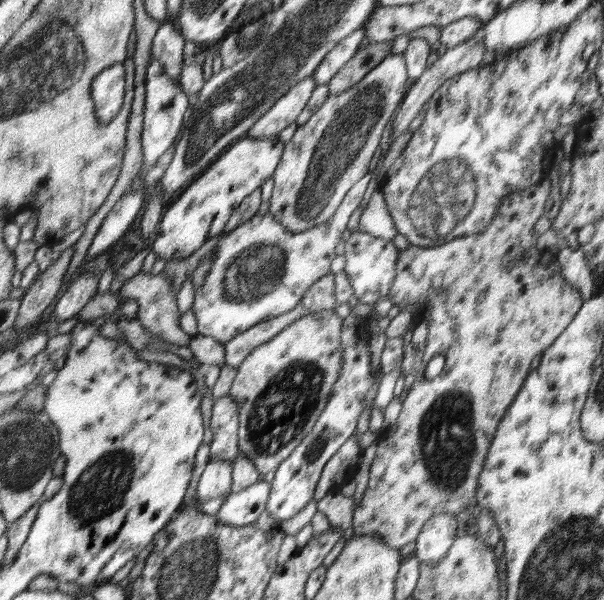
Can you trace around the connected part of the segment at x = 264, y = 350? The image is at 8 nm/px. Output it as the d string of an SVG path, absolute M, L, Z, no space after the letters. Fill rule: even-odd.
M324 309L297 319L278 335L259 345L244 359L237 369L229 389L229 396L238 406L239 428L237 431L240 453L251 459L260 474L268 474L283 463L294 449L312 431L320 414L328 403L332 386L338 379L342 354L341 331L343 317L334 310Z

